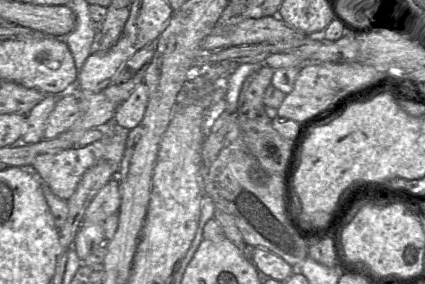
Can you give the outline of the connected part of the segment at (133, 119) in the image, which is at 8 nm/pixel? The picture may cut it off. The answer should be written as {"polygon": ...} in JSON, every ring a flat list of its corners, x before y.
{"polygon":[[144,82,139,84,127,100,118,105,114,116,115,126,130,131,142,121,148,105,148,88]]}

